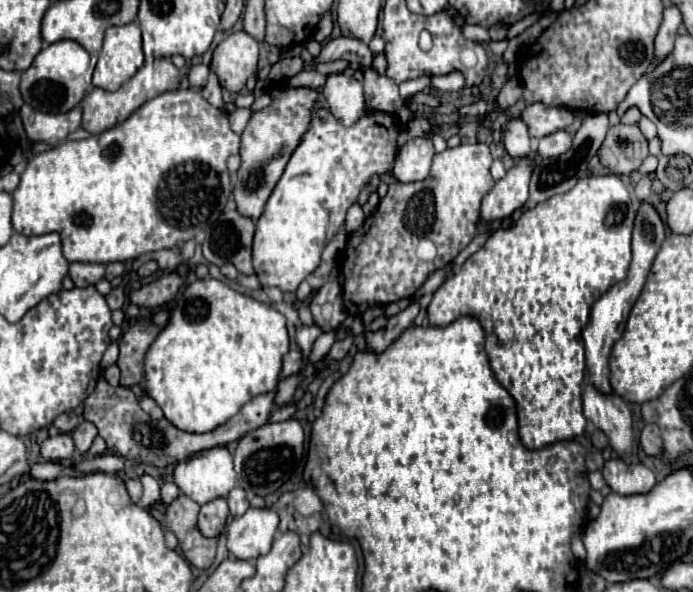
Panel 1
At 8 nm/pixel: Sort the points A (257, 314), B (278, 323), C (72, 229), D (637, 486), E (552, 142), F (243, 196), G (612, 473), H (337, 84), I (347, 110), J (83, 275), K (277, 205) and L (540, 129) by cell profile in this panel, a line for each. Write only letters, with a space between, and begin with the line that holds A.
A B
C
D G
E
F
H I
J
K
L

